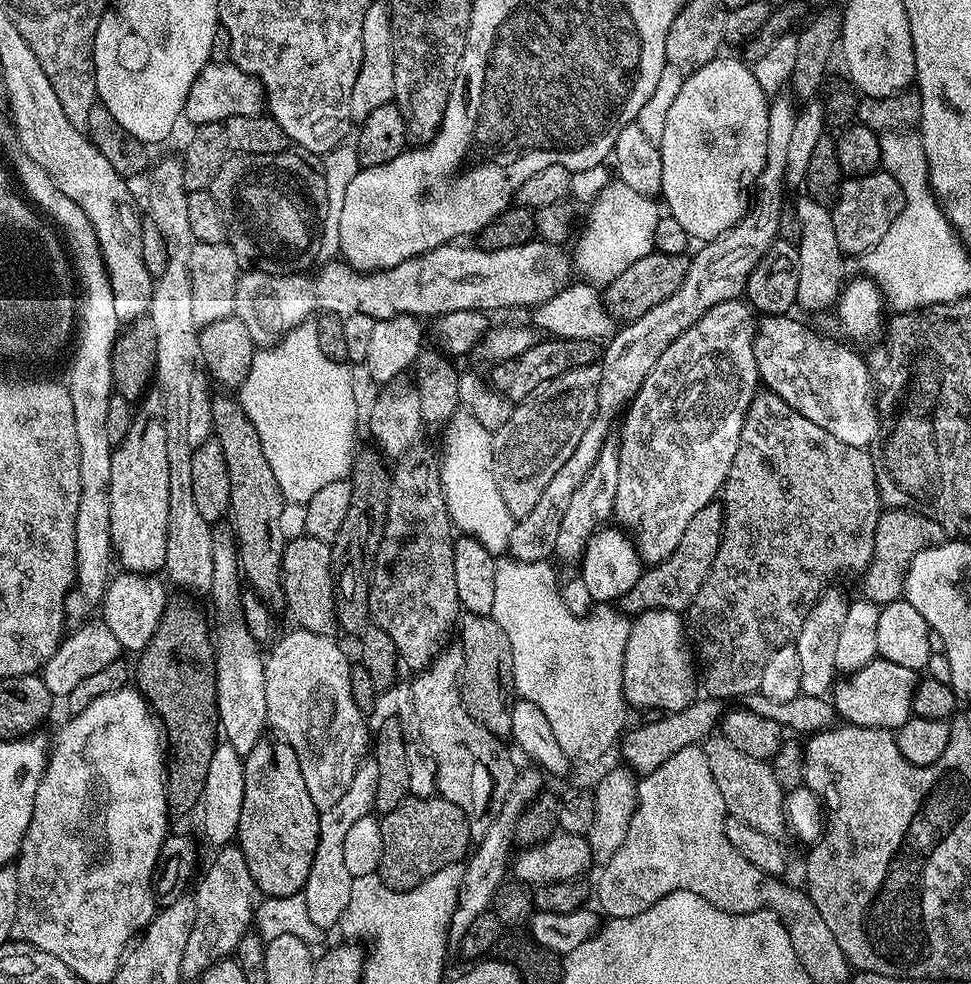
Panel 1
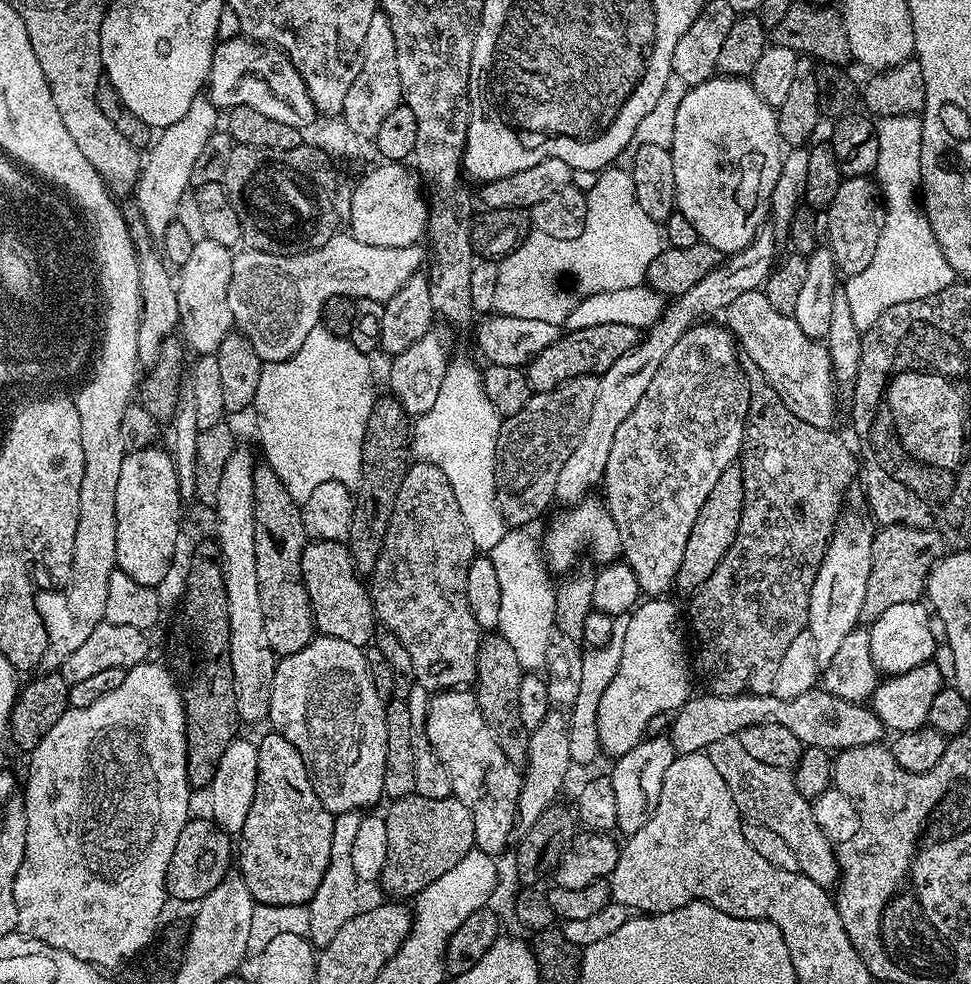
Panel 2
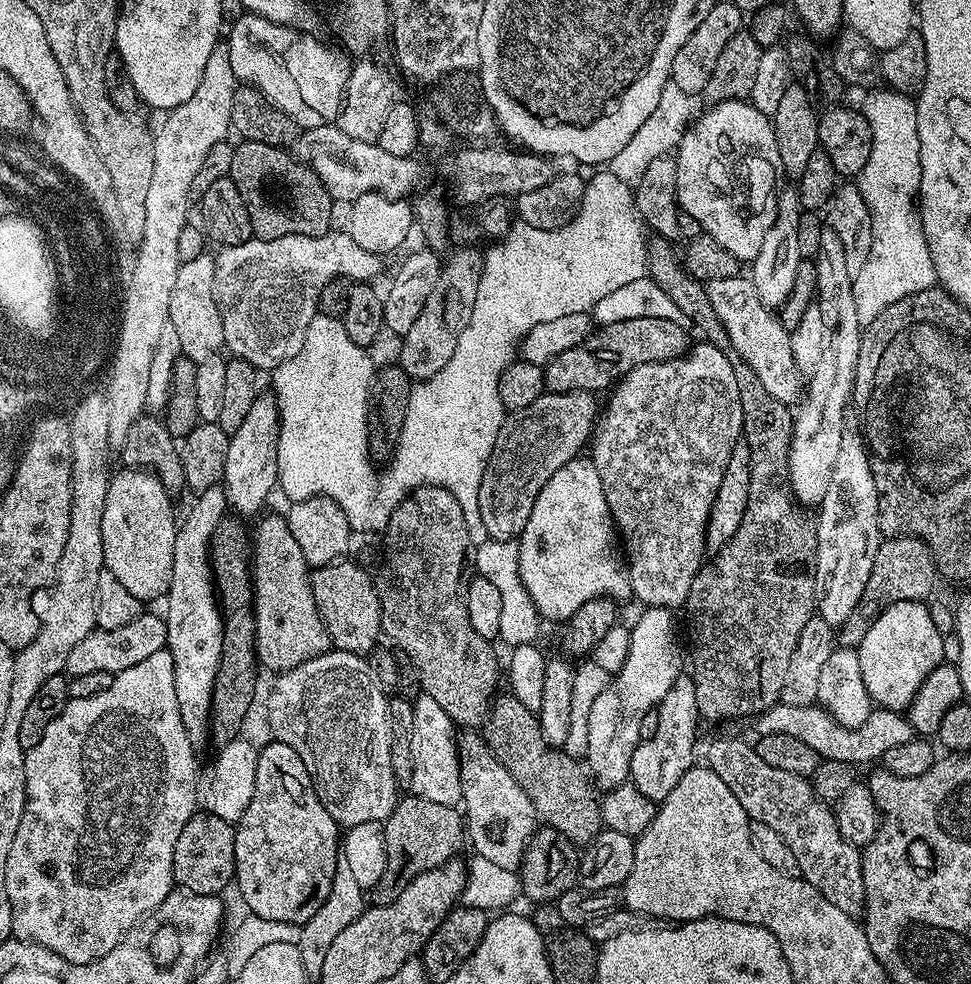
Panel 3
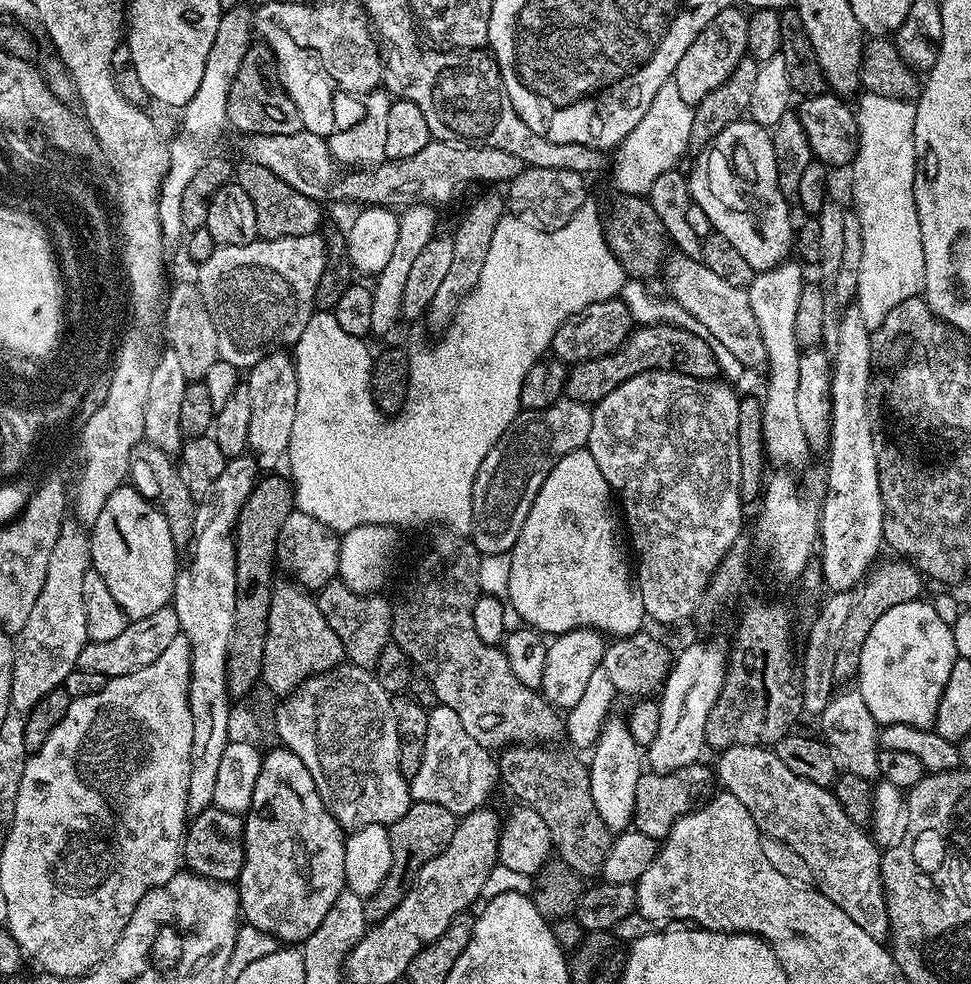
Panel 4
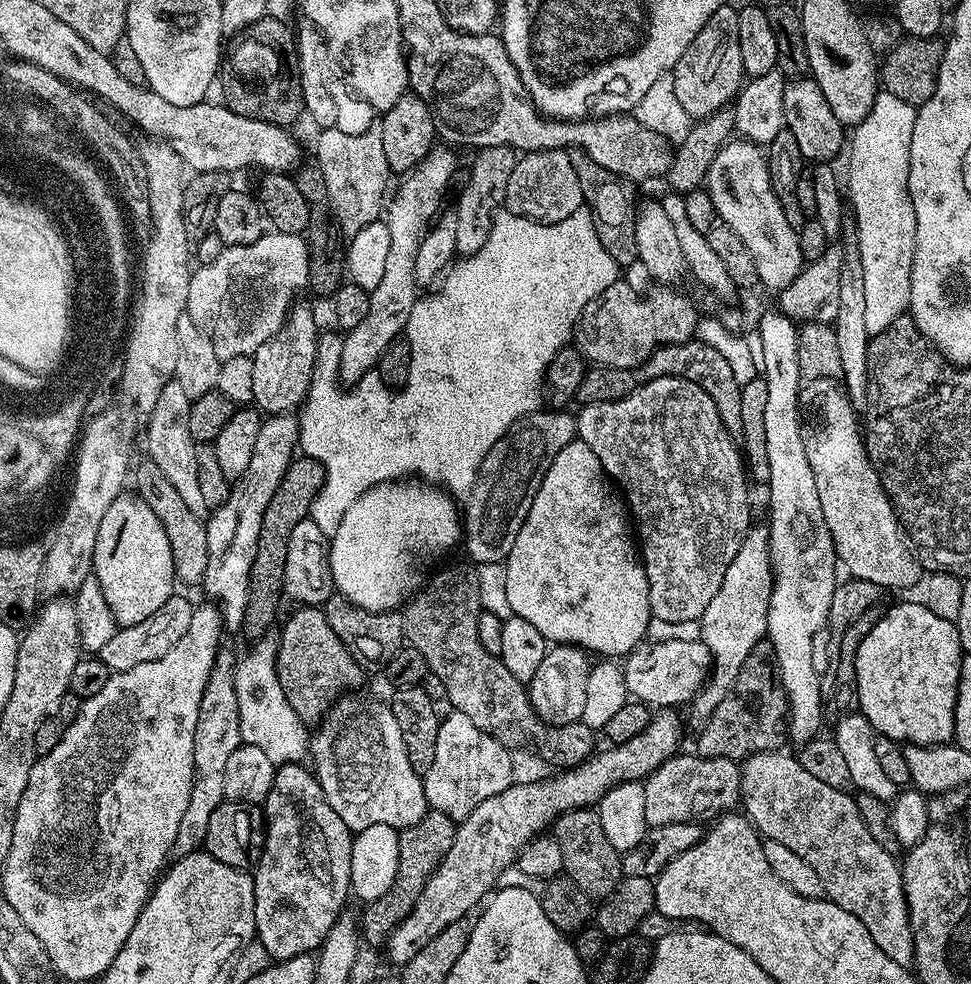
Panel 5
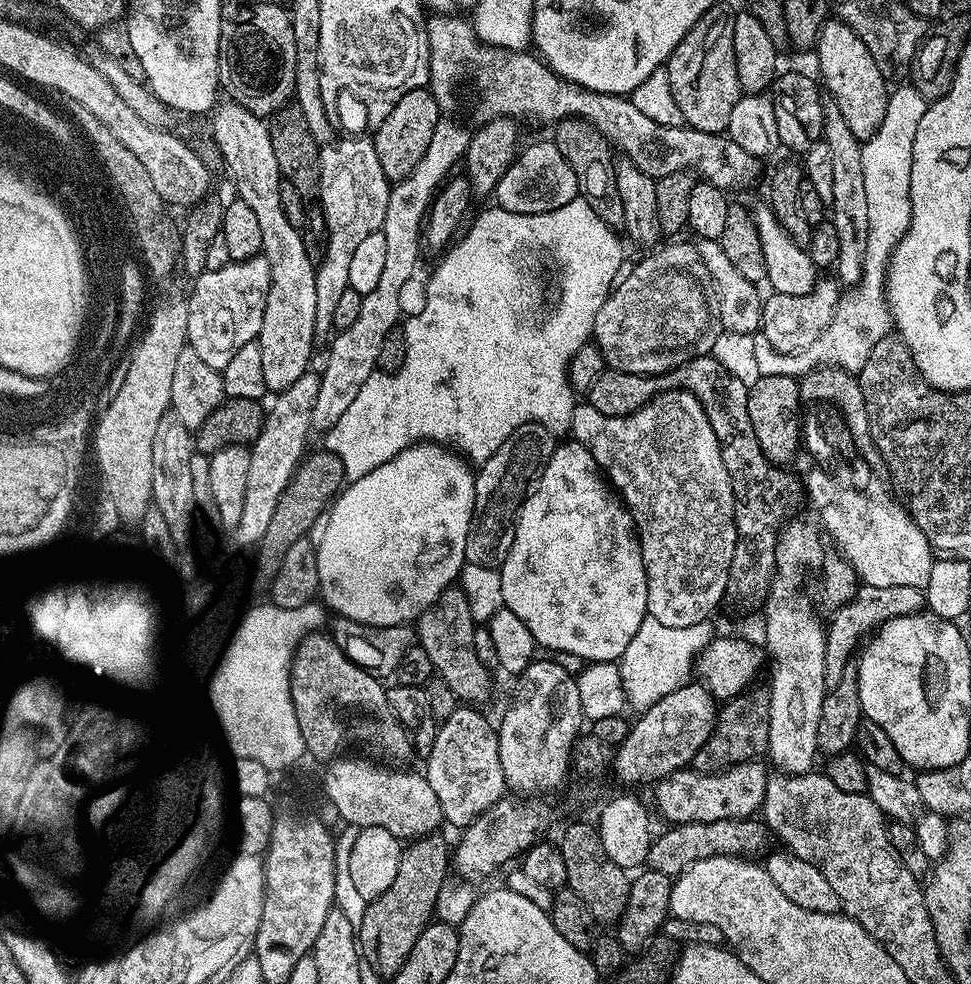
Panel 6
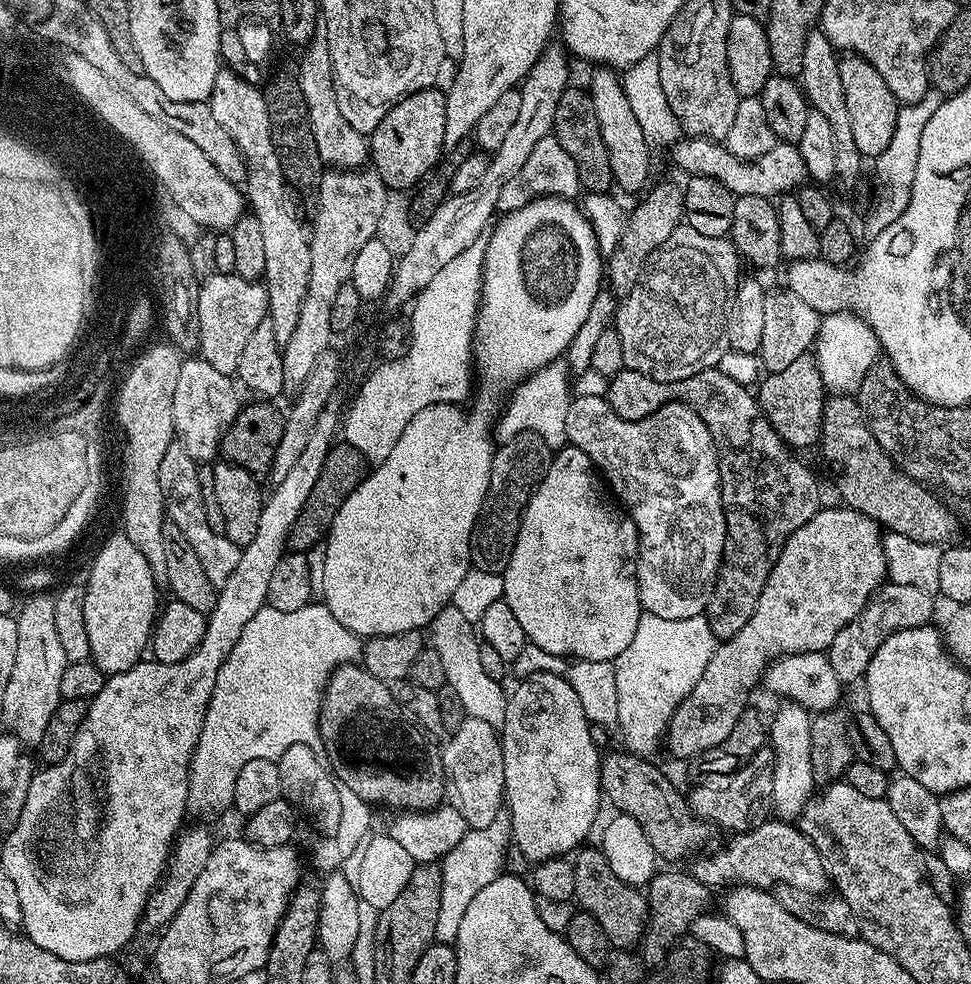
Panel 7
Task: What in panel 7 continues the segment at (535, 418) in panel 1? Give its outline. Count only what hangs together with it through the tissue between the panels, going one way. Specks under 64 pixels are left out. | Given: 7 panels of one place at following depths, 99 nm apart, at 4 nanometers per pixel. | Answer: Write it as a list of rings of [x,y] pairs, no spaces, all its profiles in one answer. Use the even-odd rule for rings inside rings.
[[[536,432],[518,434],[510,438],[510,442],[500,444],[495,449],[490,470],[490,486],[486,490],[482,510],[470,538],[471,567],[504,573],[510,562],[510,554],[514,554],[524,507],[540,479],[546,474],[553,455],[554,449]]]

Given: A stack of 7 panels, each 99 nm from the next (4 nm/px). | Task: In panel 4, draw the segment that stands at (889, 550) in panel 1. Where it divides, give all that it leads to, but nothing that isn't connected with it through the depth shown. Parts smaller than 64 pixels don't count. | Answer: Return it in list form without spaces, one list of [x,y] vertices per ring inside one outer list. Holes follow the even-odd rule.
[[[904,558],[891,559],[885,564],[877,563],[855,593],[850,606],[850,614],[846,614],[846,622],[842,622],[842,630],[838,630],[838,638],[834,642],[834,662],[831,674],[833,681],[848,680],[851,676],[853,679],[859,673],[862,642],[866,642],[866,634],[870,634],[874,622],[878,622],[878,618],[882,618],[882,614],[886,614],[890,606],[902,606],[902,602],[921,599],[922,574],[916,565]]]

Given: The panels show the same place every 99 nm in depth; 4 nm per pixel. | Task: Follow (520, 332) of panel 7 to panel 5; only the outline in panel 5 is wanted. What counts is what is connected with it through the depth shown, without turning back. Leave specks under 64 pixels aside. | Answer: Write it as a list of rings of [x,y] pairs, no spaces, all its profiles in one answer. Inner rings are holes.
[[[416,478],[389,480],[362,494],[346,510],[338,530],[330,537],[328,561],[335,591],[371,612],[394,612],[424,587],[440,559],[462,540],[462,512],[447,491]]]

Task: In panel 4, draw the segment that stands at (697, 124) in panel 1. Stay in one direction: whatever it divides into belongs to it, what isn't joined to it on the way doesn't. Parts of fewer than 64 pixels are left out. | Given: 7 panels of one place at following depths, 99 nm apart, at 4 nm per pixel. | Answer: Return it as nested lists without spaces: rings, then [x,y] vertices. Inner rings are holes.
[[[751,118],[739,120],[726,126],[695,159],[696,165],[687,173],[688,194],[691,203],[702,206],[710,218],[713,233],[726,238],[756,273],[789,259],[794,248],[794,223],[788,213],[790,202],[778,190],[771,131]]]

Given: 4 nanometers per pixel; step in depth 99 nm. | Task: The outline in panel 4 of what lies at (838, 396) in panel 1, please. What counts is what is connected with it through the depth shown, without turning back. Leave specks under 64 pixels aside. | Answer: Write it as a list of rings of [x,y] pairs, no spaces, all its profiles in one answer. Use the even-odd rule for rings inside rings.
[[[669,255],[662,265],[664,284],[668,287],[667,295],[678,302],[686,314],[694,314],[694,318],[698,318],[698,322],[702,322],[702,326],[706,326],[706,330],[718,338],[725,353],[728,351],[738,363],[748,368],[763,369],[768,363],[766,346],[762,343],[754,310],[750,310],[748,289],[730,286],[730,282],[718,278],[718,274],[714,274],[714,270],[710,270],[697,257],[675,255]]]

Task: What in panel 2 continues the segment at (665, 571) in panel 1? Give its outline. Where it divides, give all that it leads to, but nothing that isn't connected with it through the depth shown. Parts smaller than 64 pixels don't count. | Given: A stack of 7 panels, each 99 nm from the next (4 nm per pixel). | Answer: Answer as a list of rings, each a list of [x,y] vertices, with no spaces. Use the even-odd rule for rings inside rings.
[[[735,463],[722,470],[722,478],[714,482],[714,490],[710,490],[706,502],[702,502],[702,510],[698,510],[698,518],[694,518],[694,530],[690,530],[690,538],[686,538],[686,554],[682,554],[682,566],[676,575],[675,591],[691,594],[710,578],[710,574],[714,574],[718,562],[722,562],[738,534],[743,505],[744,469]]]

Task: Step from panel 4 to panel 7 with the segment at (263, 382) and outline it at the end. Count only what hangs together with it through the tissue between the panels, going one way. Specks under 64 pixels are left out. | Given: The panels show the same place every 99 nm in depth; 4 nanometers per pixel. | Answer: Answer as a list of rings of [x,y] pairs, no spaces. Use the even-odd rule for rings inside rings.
[[[224,66],[218,78],[214,78],[212,97],[206,103],[218,124],[234,138],[236,147],[244,156],[248,184],[246,200],[258,226],[262,226],[266,249],[266,270],[262,283],[268,289],[267,319],[272,321],[274,334],[283,346],[298,326],[298,314],[302,310],[306,286],[310,282],[310,236],[305,225],[303,228],[296,217],[298,204],[285,181],[282,162],[278,162],[278,154],[274,150],[268,104],[264,101],[263,91],[256,87],[253,81],[245,80],[241,73]]]

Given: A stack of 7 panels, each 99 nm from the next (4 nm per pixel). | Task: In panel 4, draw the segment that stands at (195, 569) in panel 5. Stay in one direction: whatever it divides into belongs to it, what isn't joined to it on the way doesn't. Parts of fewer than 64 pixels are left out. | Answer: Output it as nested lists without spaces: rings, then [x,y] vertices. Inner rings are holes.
[[[142,439],[138,442],[138,446],[130,450],[128,480],[131,487],[138,489],[166,518],[166,526],[170,526],[170,538],[174,538],[176,549],[187,549],[193,543],[196,534],[198,500],[190,494],[177,461],[171,455],[164,453],[156,444]]]

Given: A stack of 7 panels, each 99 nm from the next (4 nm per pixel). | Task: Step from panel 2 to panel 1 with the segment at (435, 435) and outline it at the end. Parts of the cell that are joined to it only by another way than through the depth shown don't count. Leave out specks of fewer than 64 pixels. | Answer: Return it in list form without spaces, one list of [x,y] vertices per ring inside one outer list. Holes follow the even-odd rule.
[[[457,414],[443,425],[444,456],[442,452],[442,483],[450,493],[450,511],[453,525],[463,535],[472,536],[486,550],[494,554],[507,553],[510,534],[516,520],[506,510],[498,482],[494,482],[492,433],[487,432],[478,419],[469,414]]]

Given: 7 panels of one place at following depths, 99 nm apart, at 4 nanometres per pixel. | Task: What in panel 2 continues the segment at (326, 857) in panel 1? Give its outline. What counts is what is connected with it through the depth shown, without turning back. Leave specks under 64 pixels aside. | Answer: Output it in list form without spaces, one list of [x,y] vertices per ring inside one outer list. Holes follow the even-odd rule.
[[[359,811],[341,812],[332,821],[332,837],[330,838],[330,866],[326,866],[326,874],[322,874],[322,886],[318,886],[318,890],[314,894],[314,898],[308,901],[306,907],[310,914],[310,930],[307,937],[312,941],[312,947],[322,950],[334,938],[334,934],[338,934],[338,930],[342,930],[342,926],[346,926],[346,922],[350,922],[350,918],[354,918],[358,914],[356,908],[356,887],[358,881],[354,874],[354,858],[352,857],[352,843],[354,837],[358,835],[358,826],[362,826],[364,816]]]

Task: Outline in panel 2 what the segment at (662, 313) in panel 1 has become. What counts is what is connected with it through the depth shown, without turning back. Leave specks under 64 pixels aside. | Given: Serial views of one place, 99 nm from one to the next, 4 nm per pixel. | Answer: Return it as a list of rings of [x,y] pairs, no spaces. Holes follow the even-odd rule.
[[[768,226],[761,228],[751,244],[747,244],[741,252],[727,257],[726,266],[713,270],[705,280],[698,282],[698,286],[694,286],[686,295],[677,299],[673,303],[676,304],[673,308],[672,305],[665,307],[659,322],[647,329],[640,343],[631,348],[622,358],[618,358],[612,363],[610,370],[606,370],[603,376],[599,377],[598,394],[594,398],[594,406],[590,410],[590,418],[586,422],[584,432],[574,446],[570,458],[566,458],[566,466],[558,470],[554,496],[557,501],[561,500],[561,505],[571,506],[579,503],[588,493],[591,493],[588,491],[595,484],[597,487],[603,481],[606,458],[610,454],[610,442],[614,440],[618,426],[642,398],[650,378],[664,361],[666,354],[674,350],[678,338],[682,338],[682,334],[703,317],[700,316],[703,312],[712,312],[715,308],[727,309],[728,303],[738,298],[740,292],[753,292],[767,281],[774,268],[772,258],[776,252],[776,243],[778,240],[773,229]]]

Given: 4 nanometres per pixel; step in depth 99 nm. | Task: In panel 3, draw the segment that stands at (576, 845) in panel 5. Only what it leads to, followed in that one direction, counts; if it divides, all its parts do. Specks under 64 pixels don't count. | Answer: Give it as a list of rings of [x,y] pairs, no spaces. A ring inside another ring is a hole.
[[[511,694],[505,696],[491,707],[482,728],[482,735],[492,755],[498,758],[498,762],[502,762],[502,766],[506,766],[506,770],[512,775],[514,782],[518,782],[518,786],[522,786],[522,790],[526,790],[537,817],[543,823],[545,820],[548,823],[545,825],[551,831],[557,832],[560,837],[565,841],[569,840],[572,844],[581,844],[581,846],[591,844],[596,835],[602,831],[602,804],[598,796],[596,800],[598,792],[594,787],[589,769],[581,761],[570,758],[555,743],[550,742],[544,729],[540,727],[540,718],[537,713],[522,706],[522,702],[518,702],[516,696]]]

